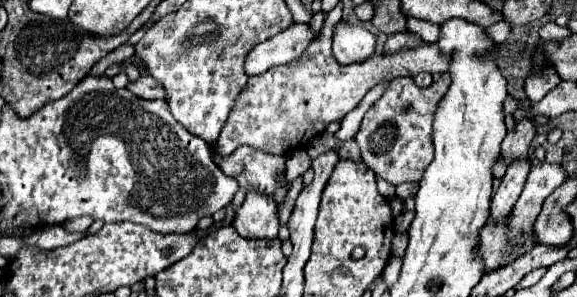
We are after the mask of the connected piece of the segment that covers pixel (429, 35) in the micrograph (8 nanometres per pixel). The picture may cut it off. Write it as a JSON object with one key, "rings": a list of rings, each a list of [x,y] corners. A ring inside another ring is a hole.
{"rings":[[[406,18],[408,29],[418,34],[426,43],[435,43],[440,35],[440,28],[437,24],[428,24],[424,20]]]}

